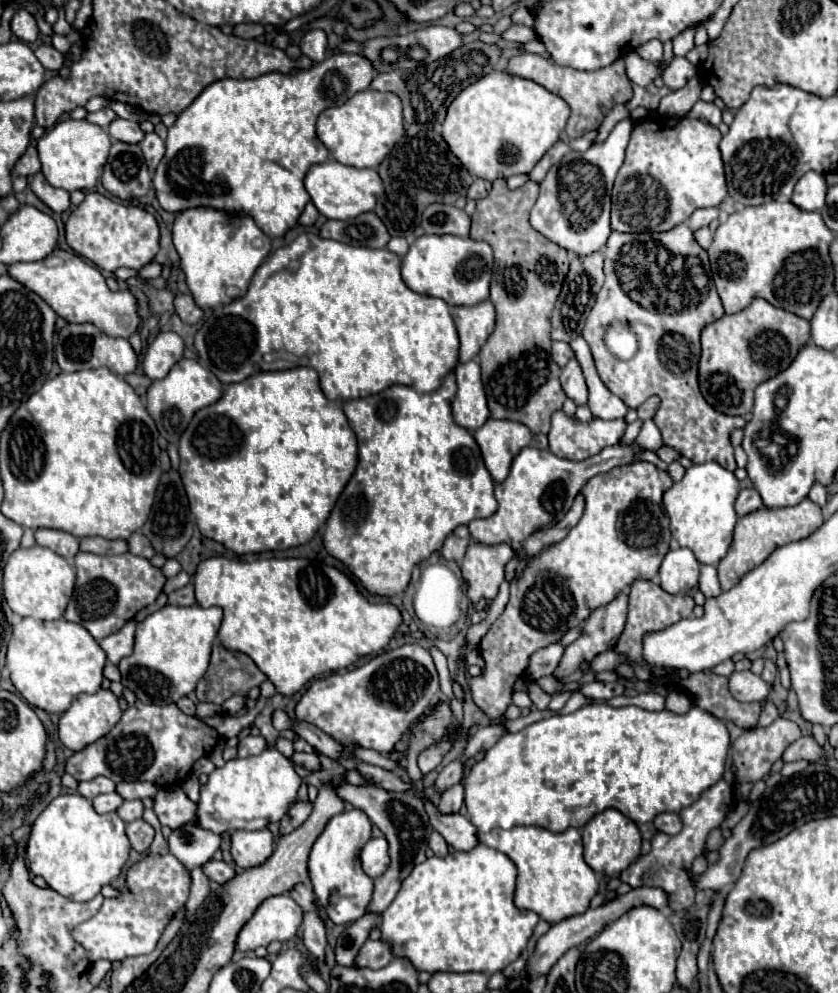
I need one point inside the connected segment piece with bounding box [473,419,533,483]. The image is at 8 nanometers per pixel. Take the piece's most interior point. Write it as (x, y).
(500, 441)

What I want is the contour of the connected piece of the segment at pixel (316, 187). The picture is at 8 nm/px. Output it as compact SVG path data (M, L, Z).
M331 159L325 163L313 165L307 171L305 189L323 217L345 221L361 213L367 213L375 207L377 197L383 193L383 181L375 169L355 169L355 167L347 167Z

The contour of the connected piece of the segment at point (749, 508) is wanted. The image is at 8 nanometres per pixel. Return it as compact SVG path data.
M743 489L739 491L739 497L735 501L735 513L737 517L743 517L743 515L749 515L753 511L759 511L761 509L761 497L757 497L757 491L755 489Z

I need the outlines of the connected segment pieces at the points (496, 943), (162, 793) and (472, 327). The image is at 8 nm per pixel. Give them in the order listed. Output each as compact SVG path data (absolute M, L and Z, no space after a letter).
M479 845L471 853L457 851L453 855L447 855L445 859L429 857L411 871L393 903L381 913L381 941L401 943L405 959L409 959L417 971L479 971L493 975L519 957L539 921L533 911L523 911L513 905L515 877L515 863L505 853L495 851L487 845Z
M181 787L159 789L153 805L155 815L159 817L161 825L171 829L181 829L187 823L197 823L197 803L185 797Z
M483 301L471 307L451 307L451 315L461 339L459 363L467 363L477 357L481 345L491 335L495 327L495 307L491 301Z

